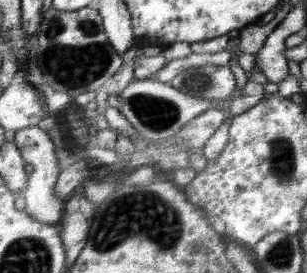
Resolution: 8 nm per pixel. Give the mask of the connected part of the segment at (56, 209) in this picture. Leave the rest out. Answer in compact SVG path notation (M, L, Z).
M34 125L26 127L17 133L16 142L23 152L25 161L33 167L33 173L30 176L28 190L26 191L26 210L42 222L56 222L63 219L69 198L59 197L56 194L56 187L63 171L59 171L59 157L57 156L57 145L51 139L47 130Z

